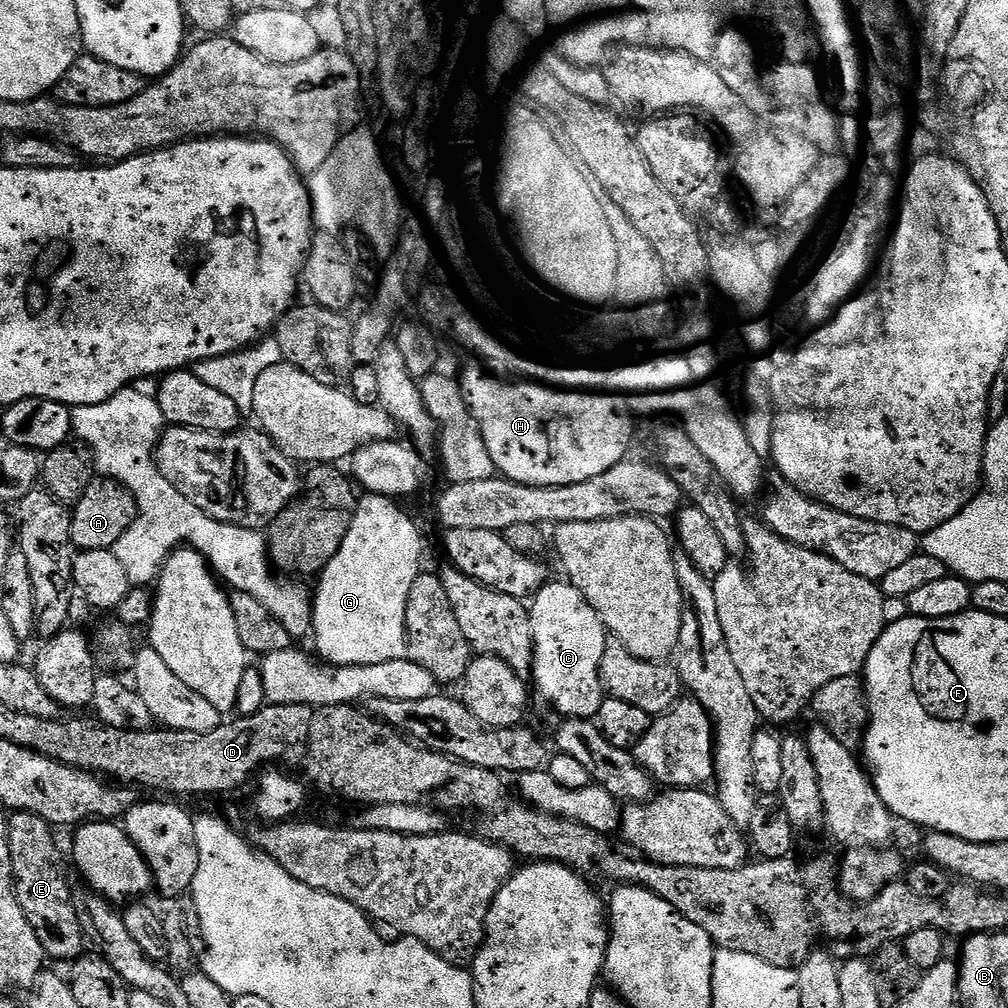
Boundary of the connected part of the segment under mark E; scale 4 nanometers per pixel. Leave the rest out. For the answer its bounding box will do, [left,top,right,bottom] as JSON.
[7,812,86,962]

